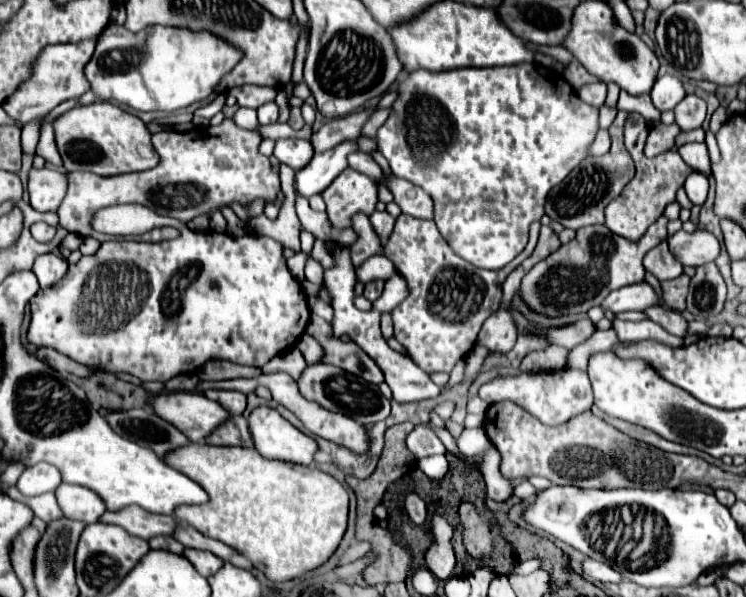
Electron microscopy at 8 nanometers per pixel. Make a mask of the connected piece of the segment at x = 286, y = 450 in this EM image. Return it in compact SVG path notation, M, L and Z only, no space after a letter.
M255 408L249 416L249 428L253 432L255 450L261 456L303 466L313 464L313 458L319 450L317 442L293 428L279 416L279 412L273 412L273 408Z

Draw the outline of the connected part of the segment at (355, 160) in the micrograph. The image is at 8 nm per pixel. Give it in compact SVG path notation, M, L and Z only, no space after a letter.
M351 152L347 156L347 160L349 160L349 168L353 168L357 172L363 172L367 176L373 176L373 180L379 182L381 168L379 168L379 164L369 154L365 154L365 152Z

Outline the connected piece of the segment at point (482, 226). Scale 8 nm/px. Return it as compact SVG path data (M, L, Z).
M539 62L501 66L501 68L455 68L455 70L445 70L445 72L415 70L415 72L405 74L405 78L397 82L397 98L391 104L391 114L389 114L387 122L377 132L377 146L379 146L381 154L387 158L391 172L395 176L421 186L433 198L435 224L437 224L441 236L453 248L453 252L457 256L461 256L463 260L471 262L473 266L479 266L485 270L499 270L505 264L509 264L525 248L531 222L539 220L545 214L543 204L545 204L547 192L555 184L559 184L587 156L587 148L593 142L597 128L599 128L597 116L599 116L599 108L585 104L559 72L545 68Z

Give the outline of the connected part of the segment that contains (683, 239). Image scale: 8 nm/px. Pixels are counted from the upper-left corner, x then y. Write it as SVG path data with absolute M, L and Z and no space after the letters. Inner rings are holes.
M679 230L673 236L669 236L667 242L669 250L683 266L701 266L705 262L711 262L719 256L721 250L717 238L705 230L695 230L691 234Z

